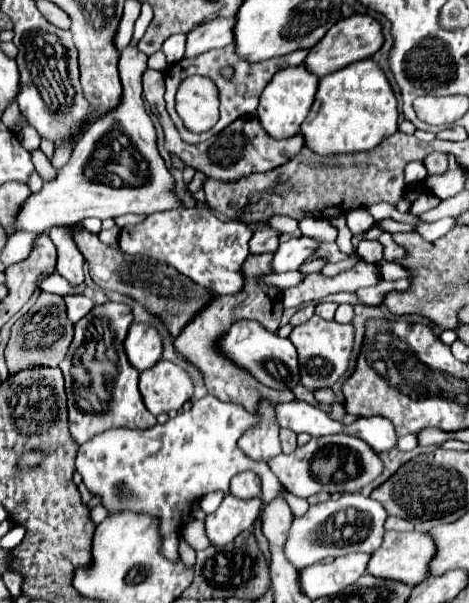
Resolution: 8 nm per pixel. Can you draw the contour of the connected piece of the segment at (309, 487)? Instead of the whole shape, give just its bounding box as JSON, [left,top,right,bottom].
[268,435,382,497]

